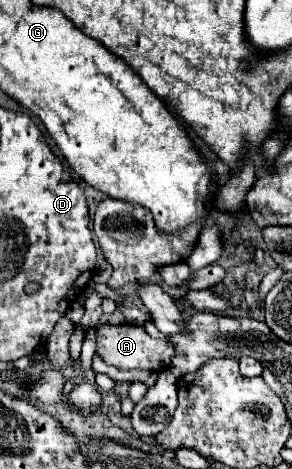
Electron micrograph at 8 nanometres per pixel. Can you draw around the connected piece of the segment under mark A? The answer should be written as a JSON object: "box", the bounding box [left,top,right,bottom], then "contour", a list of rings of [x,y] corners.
{"box":[97,324,175,372],"contour":[[[119,324],[119,326],[101,326],[97,328],[97,354],[101,354],[103,362],[109,366],[115,366],[119,370],[151,370],[161,372],[167,370],[171,364],[171,358],[175,354],[175,346],[169,338],[157,340],[151,338],[141,326],[135,324]]]}

